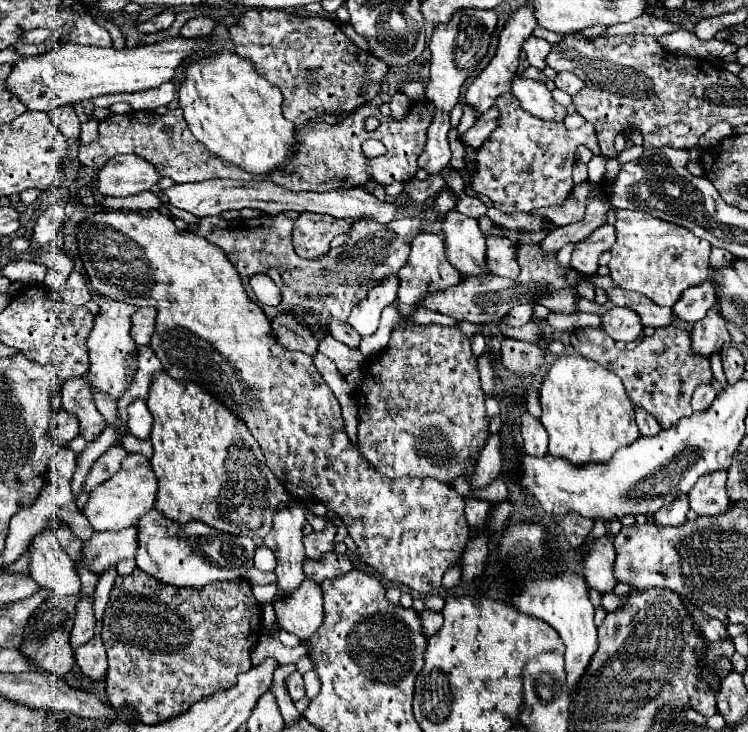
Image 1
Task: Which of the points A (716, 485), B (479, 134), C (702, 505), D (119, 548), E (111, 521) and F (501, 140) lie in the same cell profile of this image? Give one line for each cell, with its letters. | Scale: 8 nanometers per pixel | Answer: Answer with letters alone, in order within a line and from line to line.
A C
B
D
E
F

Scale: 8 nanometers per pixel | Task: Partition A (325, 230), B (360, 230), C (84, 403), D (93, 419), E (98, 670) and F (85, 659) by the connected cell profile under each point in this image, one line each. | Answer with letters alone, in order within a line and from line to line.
A
B
C D
E F

